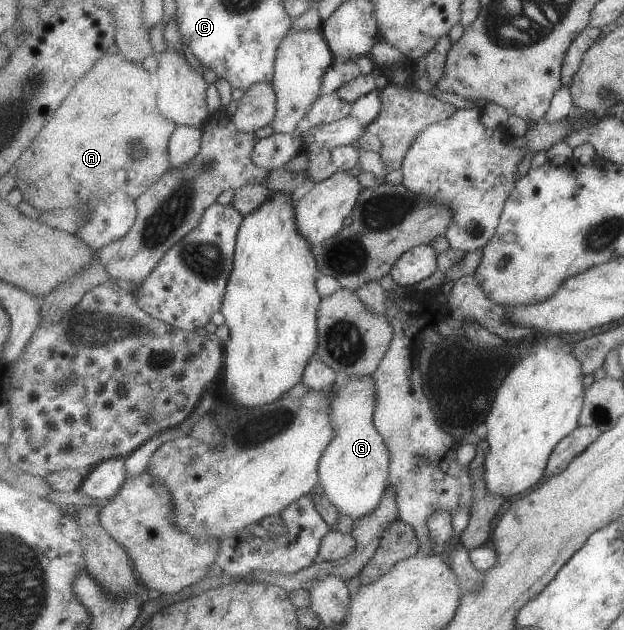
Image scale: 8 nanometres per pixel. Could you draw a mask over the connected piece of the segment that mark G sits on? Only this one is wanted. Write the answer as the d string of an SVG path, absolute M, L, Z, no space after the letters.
M373 376L351 377L346 382L336 383L333 399L333 425L337 429L337 437L328 446L320 461L320 485L324 495L339 513L354 521L363 519L369 513L375 513L381 505L389 485L389 447L384 437L380 435L374 423L374 414L377 408L377 387Z

